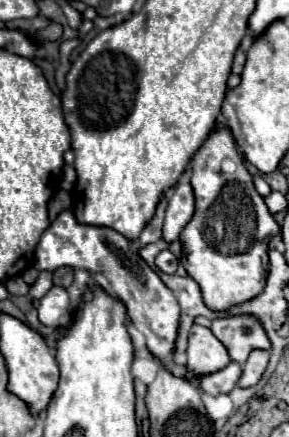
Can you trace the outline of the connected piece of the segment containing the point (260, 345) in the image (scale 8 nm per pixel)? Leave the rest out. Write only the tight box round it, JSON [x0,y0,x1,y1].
[211,314,271,364]

